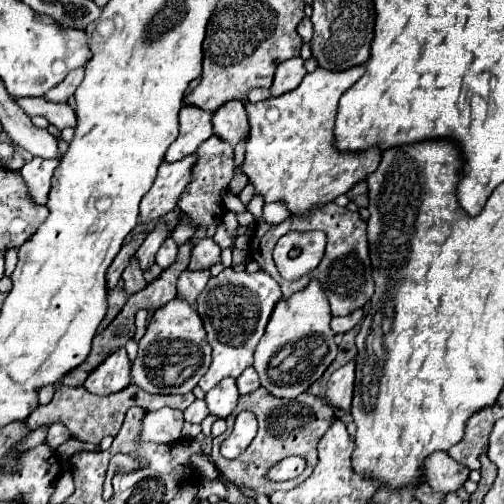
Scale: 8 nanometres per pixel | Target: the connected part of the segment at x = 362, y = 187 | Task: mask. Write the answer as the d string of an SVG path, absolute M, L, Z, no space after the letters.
M366 181L358 183L352 187L350 193L346 193L350 201L354 201L358 207L368 207L368 187L366 187Z

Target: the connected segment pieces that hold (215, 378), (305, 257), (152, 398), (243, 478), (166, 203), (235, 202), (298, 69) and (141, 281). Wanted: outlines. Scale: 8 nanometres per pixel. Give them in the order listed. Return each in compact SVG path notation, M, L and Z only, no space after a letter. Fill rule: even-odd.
M224 269L220 275L212 277L206 283L206 289L198 295L198 315L204 321L208 343L212 345L212 365L208 373L200 379L200 389L210 391L216 387L222 379L232 377L236 379L246 367L252 366L254 349L264 335L266 323L276 307L276 303L282 299L278 283L266 275L264 271L256 271L248 275L245 270L234 273L232 269ZM230 301L242 303L242 305L228 305Z
M290 231L274 247L274 263L284 279L296 281L302 275L318 267L326 247L326 235L322 231L296 233Z
M58 383L58 391L54 395L54 399L46 405L46 407L38 407L24 423L30 431L42 427L42 425L50 425L54 421L62 421L68 431L72 433L72 437L84 441L84 443L94 443L94 445L100 445L100 441L106 437L106 435L112 435L116 437L120 427L122 427L122 421L124 421L124 415L130 407L142 407L144 411L156 411L156 409L162 409L162 407L172 407L172 409L186 409L196 397L192 393L186 393L186 395L150 395L146 391L142 391L140 387L136 385L128 385L126 391L120 391L118 395L108 395L108 397L98 397L98 395L90 395L84 387L64 387Z
M264 387L256 389L254 393L248 393L248 395L240 395L238 399L238 405L236 409L230 413L230 417L226 417L228 421L228 429L220 435L220 437L214 437L214 443L212 443L212 461L216 463L216 467L220 469L220 473L232 481L234 485L240 485L240 487L250 487L250 489L256 489L258 493L264 493L264 495L272 495L274 491L280 491L280 489L292 489L296 487L300 481L304 481L314 465L316 465L316 445L318 441L324 437L324 433L328 431L330 423L334 421L334 411L324 403L320 401L320 397L314 397L310 393L302 393L298 399L278 399L274 395L270 395ZM240 411L252 411L256 417L258 417L258 435L254 437L252 445L236 459L226 459L220 455L220 445L222 441L230 435L232 431L232 425L234 425L234 419ZM292 455L298 455L302 459L306 459L306 469L300 477L296 479L290 479L290 481L284 481L284 483L272 483L268 477L266 477L266 471L280 463L282 459L286 457L292 457Z
M194 155L184 157L182 161L176 161L176 163L164 161L158 167L154 185L140 203L138 223L150 223L176 207L178 195L182 195L182 191L186 189L186 183L190 183L192 165L194 165Z
M228 190L222 192L222 201L227 211L230 210L234 213L245 211L245 206L239 197L231 194Z
M300 57L280 63L278 71L274 75L274 83L270 87L272 95L278 97L278 95L284 95L284 93L296 89L300 85L300 81L304 79L304 75L306 75L306 69L304 69L304 61Z
M136 259L130 261L130 265L122 273L122 279L124 279L124 291L126 291L128 297L134 295L134 293L138 293L138 291L142 291L146 287L146 279L142 277L142 271L138 271Z

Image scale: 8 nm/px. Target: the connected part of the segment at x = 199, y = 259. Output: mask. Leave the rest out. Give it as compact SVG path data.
M204 237L200 239L194 249L192 249L192 259L190 259L190 265L188 269L206 269L214 263L220 261L220 247L216 245L216 241L212 237Z

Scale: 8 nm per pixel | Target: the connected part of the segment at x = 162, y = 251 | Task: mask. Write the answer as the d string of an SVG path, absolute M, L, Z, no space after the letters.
M166 237L166 241L162 243L162 247L160 247L158 253L156 253L156 263L158 263L162 269L170 267L170 265L174 263L174 259L176 259L176 253L178 253L176 241L174 241L172 237Z

